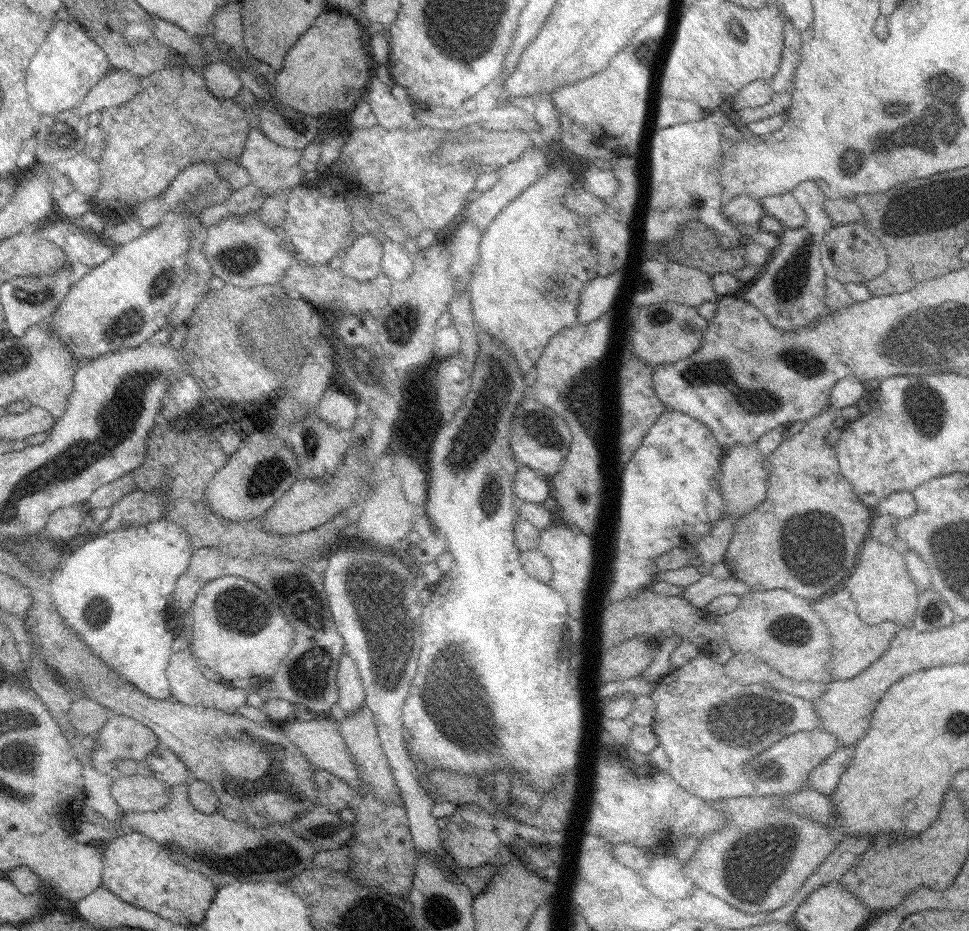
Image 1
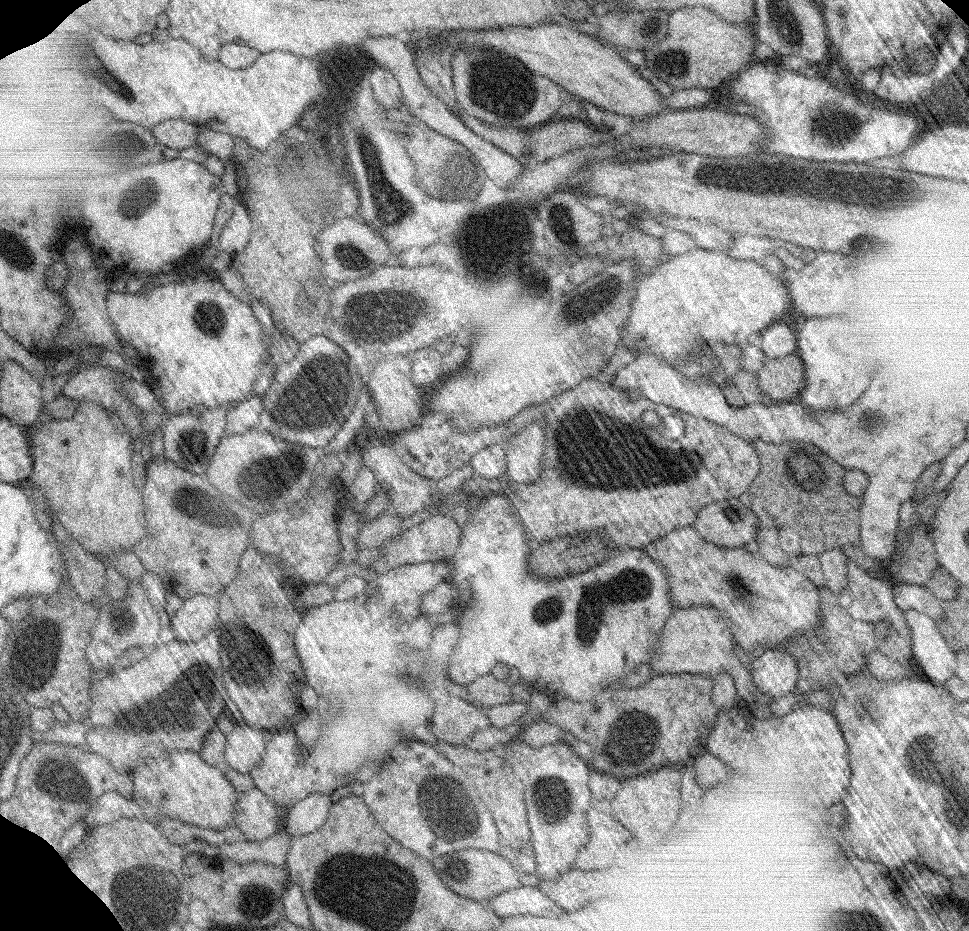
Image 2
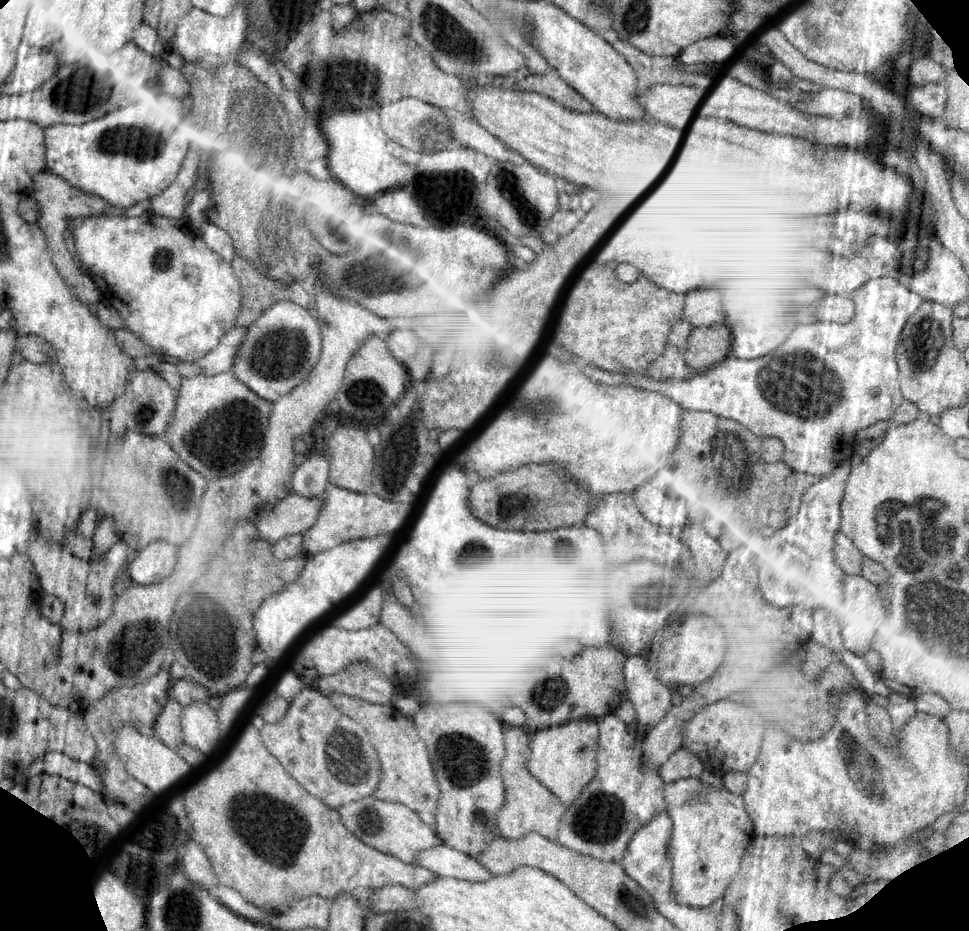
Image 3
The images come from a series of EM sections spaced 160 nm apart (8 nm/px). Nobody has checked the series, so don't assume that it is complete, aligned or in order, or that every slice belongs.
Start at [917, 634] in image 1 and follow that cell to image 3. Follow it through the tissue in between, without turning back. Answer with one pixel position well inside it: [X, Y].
[604, 886]

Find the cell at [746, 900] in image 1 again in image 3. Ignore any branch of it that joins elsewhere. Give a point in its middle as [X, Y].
[272, 842]

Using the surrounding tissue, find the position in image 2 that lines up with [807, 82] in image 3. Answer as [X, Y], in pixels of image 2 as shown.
[882, 121]

